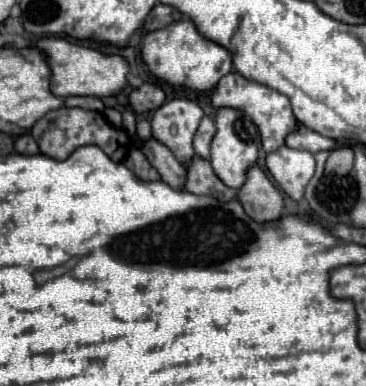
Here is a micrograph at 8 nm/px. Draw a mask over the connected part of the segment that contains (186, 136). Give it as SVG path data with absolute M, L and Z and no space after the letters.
M175 98L165 102L151 118L153 138L161 140L175 158L185 164L193 152L193 136L201 122L203 110L197 102L187 98Z

